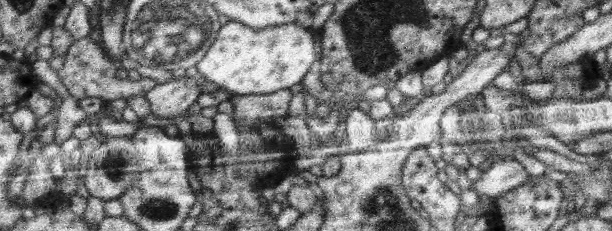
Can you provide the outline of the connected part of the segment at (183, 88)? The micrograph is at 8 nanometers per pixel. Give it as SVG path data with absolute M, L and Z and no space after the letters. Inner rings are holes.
M185 75L162 84L158 83L143 96L150 105L150 113L164 118L183 114L201 95L198 82L199 79Z

